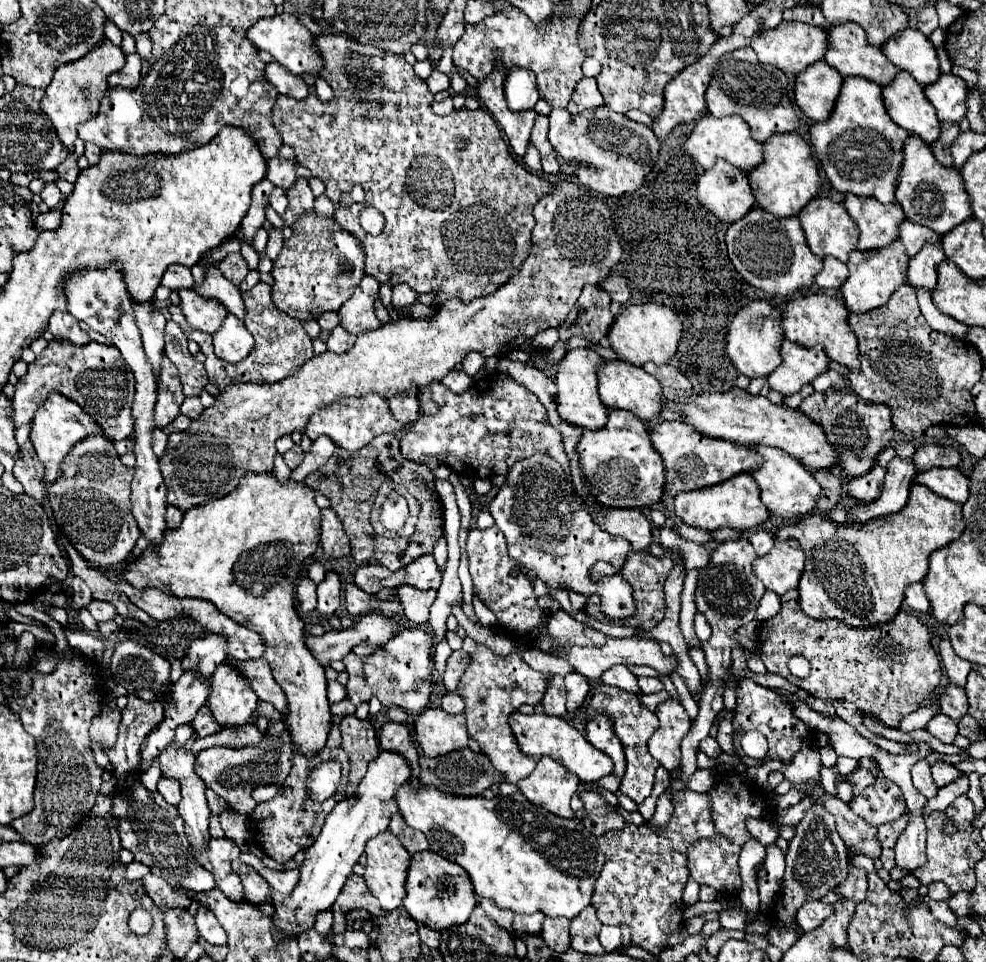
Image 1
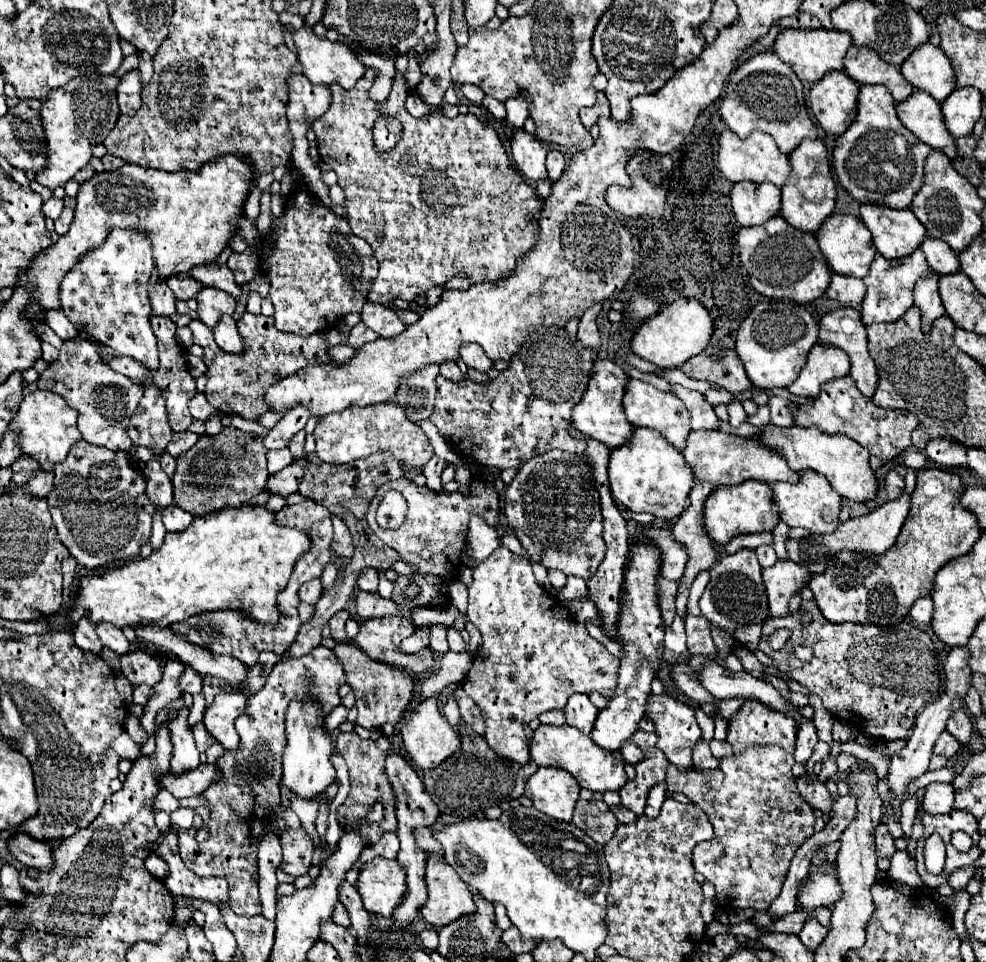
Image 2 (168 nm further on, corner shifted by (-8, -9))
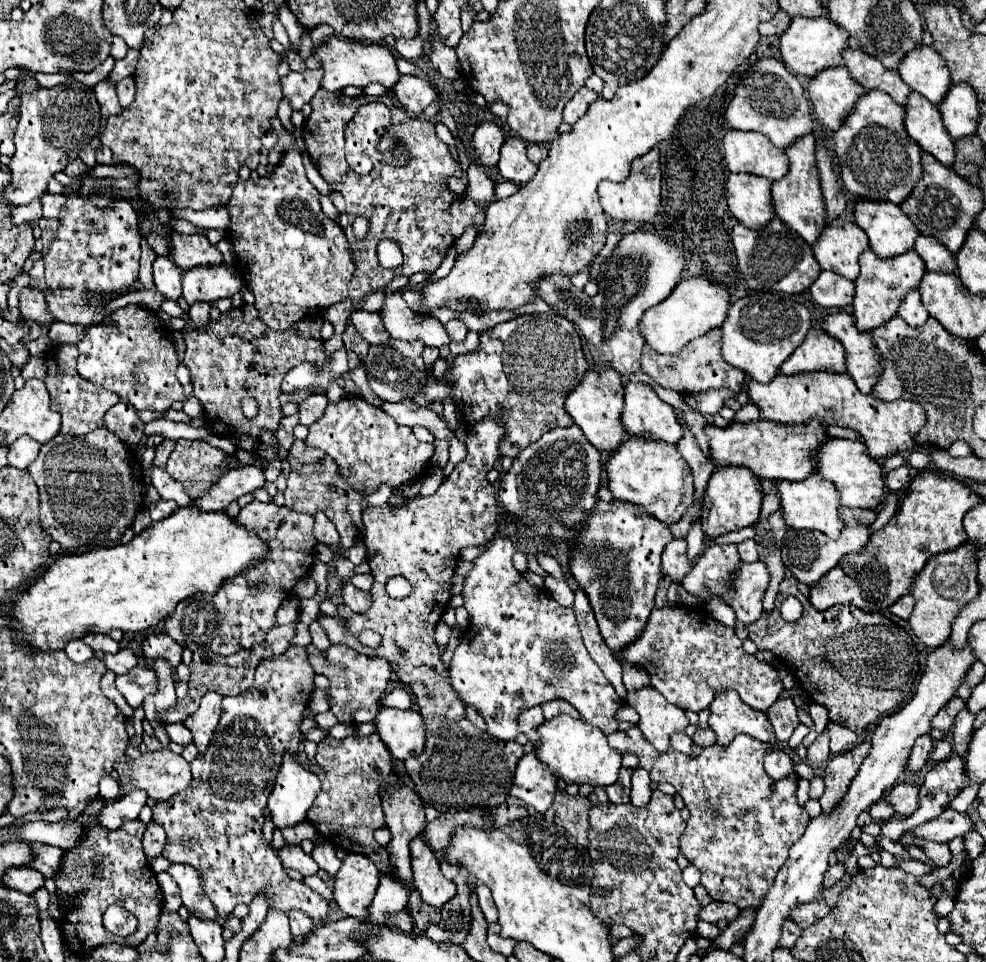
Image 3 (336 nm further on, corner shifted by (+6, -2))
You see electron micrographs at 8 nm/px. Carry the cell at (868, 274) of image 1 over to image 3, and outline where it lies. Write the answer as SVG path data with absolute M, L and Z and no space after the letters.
M872 250L862 252L860 274L856 278L856 294L854 294L854 302L852 302L856 328L860 332L868 332L868 330L888 322L896 314L904 294L918 288L924 272L926 272L926 266L924 266L922 258L916 254L916 250L906 250L904 254L898 254L894 258L878 258Z

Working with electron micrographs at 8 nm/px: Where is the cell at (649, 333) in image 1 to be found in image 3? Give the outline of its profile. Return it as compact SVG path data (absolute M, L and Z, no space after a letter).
M686 278L676 284L672 294L660 304L648 308L640 320L640 332L646 344L660 354L676 354L682 346L708 330L722 326L728 312L728 290L726 286L712 284L706 278Z

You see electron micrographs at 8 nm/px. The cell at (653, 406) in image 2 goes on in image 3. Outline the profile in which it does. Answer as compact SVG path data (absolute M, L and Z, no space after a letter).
M626 384L622 424L632 436L664 440L670 444L676 444L682 438L682 424L678 422L674 408L662 402L648 384Z

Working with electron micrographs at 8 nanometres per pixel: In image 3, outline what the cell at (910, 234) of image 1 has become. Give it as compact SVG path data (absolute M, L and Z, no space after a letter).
M918 236L914 250L920 254L928 270L934 272L954 272L956 270L956 260L954 256L932 236Z

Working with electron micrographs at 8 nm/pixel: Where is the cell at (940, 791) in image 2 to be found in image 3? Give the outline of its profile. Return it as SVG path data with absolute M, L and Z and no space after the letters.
M916 782L898 784L892 788L892 792L888 796L890 796L890 802L892 802L896 814L910 816L920 806L920 784L916 784Z

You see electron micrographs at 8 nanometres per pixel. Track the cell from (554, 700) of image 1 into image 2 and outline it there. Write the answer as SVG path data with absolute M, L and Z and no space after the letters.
M548 711L548 713L542 713L542 715L538 717L538 721L544 723L544 725L564 725L564 723L566 723L562 711Z

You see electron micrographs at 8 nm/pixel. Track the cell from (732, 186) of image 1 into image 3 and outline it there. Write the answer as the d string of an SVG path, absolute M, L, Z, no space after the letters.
M730 174L728 176L726 202L728 202L728 208L736 216L738 222L742 222L748 228L758 230L760 226L766 226L774 218L770 186L772 186L772 182L768 178L762 178L762 176L752 176L752 174Z

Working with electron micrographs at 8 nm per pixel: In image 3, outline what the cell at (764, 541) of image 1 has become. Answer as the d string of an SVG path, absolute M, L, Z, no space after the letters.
M750 538L750 540L744 540L742 544L738 544L738 554L744 562L756 562L758 560L758 552L756 552L756 542Z

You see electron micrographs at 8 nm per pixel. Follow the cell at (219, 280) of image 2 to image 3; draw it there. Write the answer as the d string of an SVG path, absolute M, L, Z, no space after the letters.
M172 234L172 260L180 270L192 270L196 266L218 266L222 254L216 246L210 246L206 236L200 234Z

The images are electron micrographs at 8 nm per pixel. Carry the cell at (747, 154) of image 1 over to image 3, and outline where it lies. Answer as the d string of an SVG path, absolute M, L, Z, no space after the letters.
M728 130L724 134L724 164L730 172L748 172L778 180L788 172L788 158L784 150L776 148L760 132Z

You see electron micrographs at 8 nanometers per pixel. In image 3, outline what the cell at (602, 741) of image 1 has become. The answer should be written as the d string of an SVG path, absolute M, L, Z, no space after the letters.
M612 500L610 504L598 502L594 506L572 544L570 574L578 586L588 590L600 634L620 664L624 664L622 652L640 638L654 610L660 554L670 540L672 534L664 522L656 520L640 506Z

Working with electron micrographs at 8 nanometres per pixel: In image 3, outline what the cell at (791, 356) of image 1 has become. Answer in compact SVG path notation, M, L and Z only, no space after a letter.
M810 328L804 342L794 350L794 354L780 366L780 374L794 376L800 372L844 372L844 346L828 336L824 330Z

